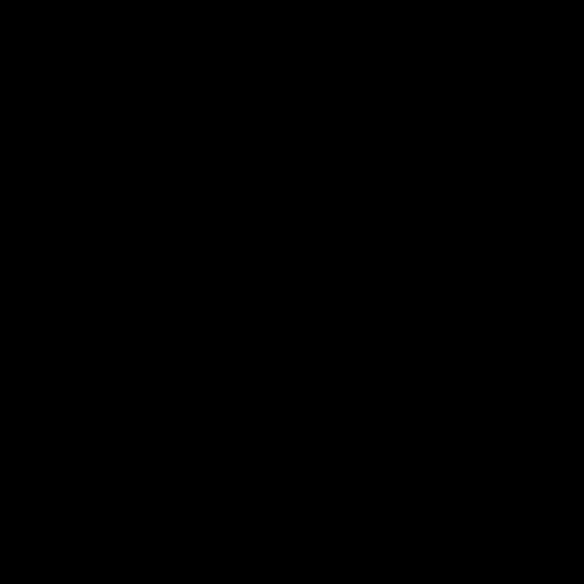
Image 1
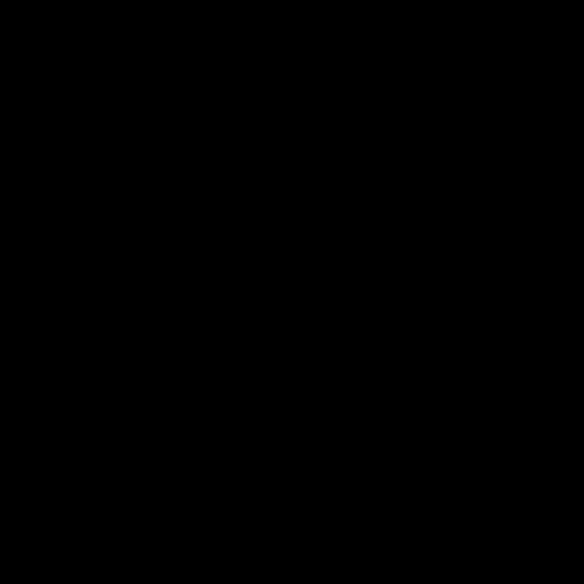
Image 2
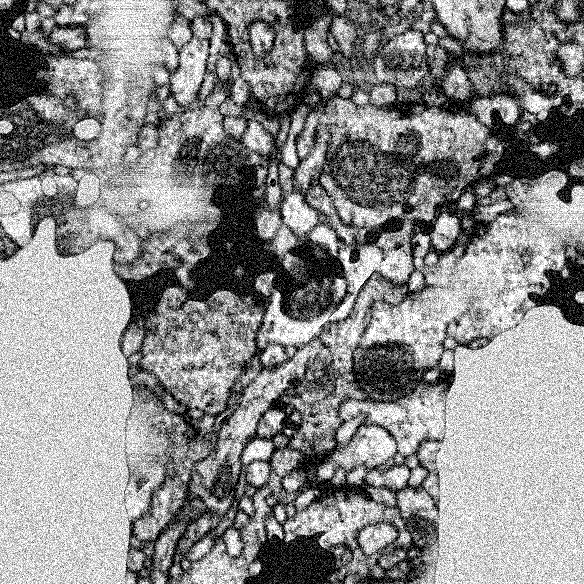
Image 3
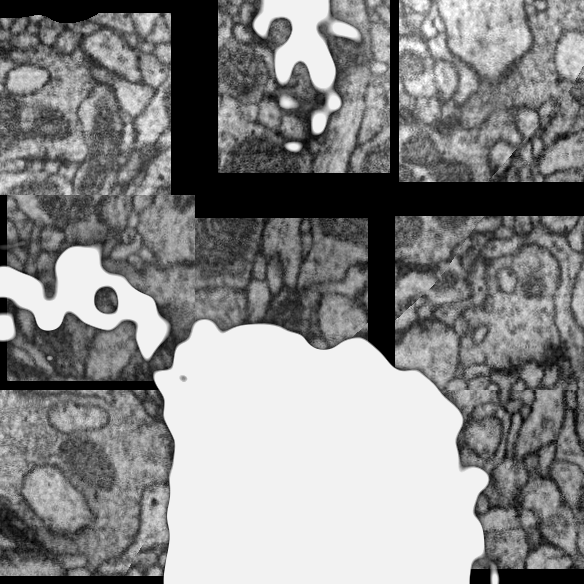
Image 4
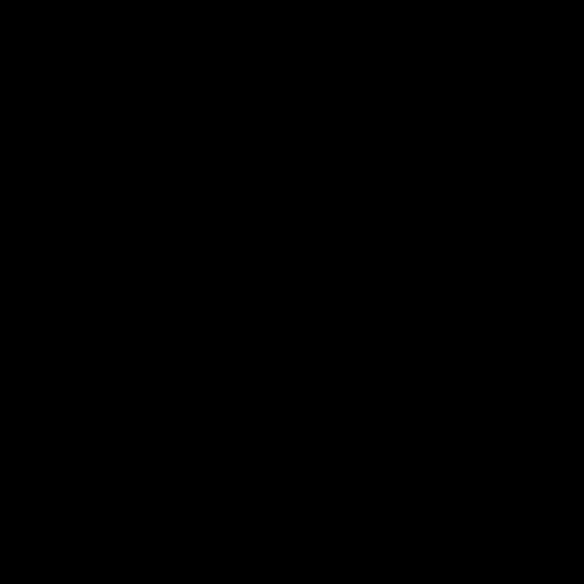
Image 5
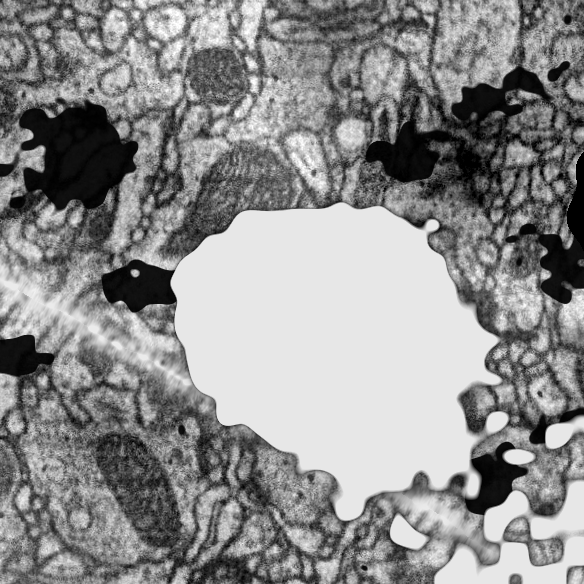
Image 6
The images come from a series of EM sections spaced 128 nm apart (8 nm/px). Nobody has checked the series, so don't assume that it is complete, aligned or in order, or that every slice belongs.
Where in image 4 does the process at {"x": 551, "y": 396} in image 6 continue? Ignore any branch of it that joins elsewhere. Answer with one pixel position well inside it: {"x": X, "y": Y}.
{"x": 542, "y": 427}

